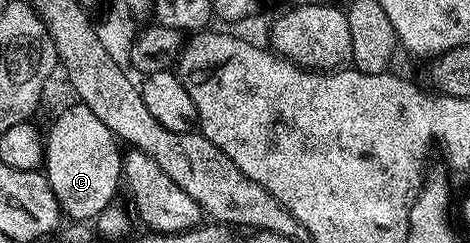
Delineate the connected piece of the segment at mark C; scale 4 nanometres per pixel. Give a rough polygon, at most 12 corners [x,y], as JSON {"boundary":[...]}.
{"boundary":[[73,102],[46,129],[64,217],[102,217],[124,179],[120,141]]}

